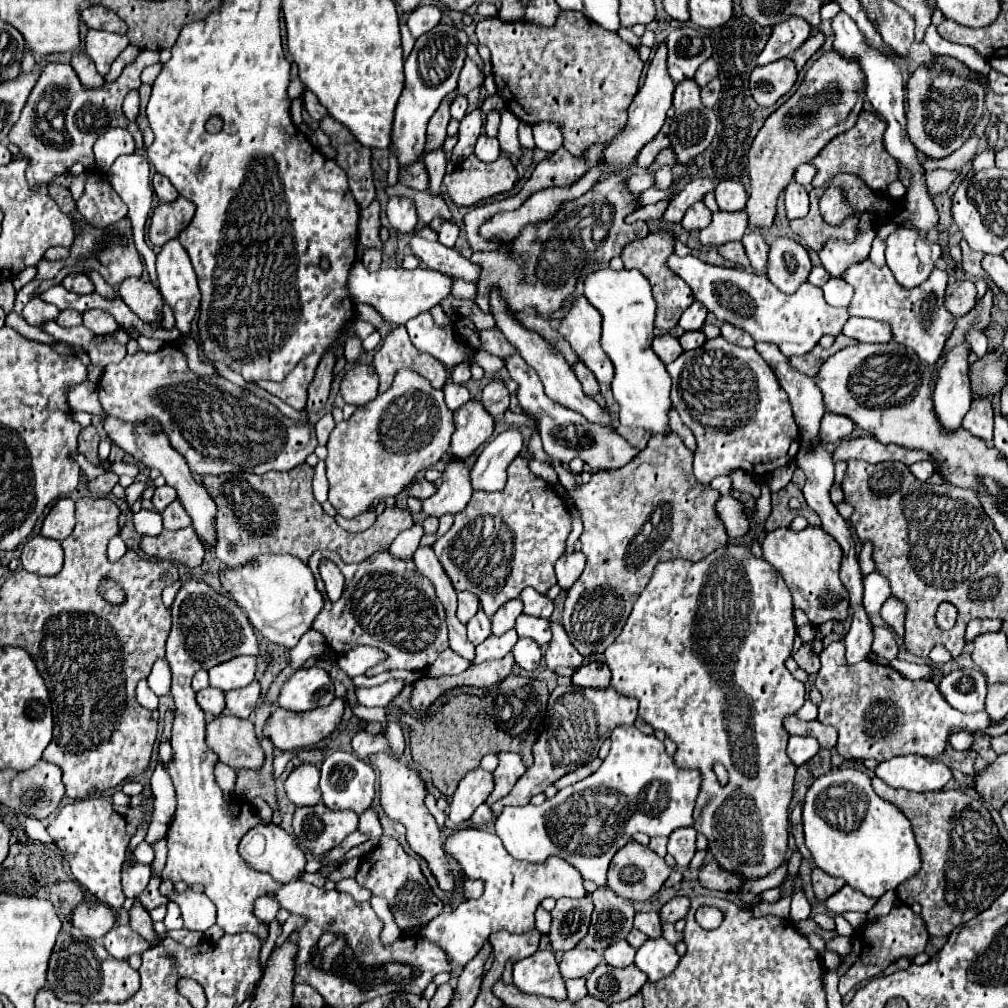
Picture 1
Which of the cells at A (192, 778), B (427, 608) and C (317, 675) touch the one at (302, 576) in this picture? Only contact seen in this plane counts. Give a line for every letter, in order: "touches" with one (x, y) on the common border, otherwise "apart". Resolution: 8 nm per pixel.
A: touches (243, 611)
B: touches (314, 580)
C: apart

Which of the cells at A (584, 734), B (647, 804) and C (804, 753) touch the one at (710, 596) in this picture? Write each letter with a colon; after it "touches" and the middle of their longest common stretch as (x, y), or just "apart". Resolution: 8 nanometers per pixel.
A: touches (623, 694)
B: touches (689, 768)
C: touches (787, 754)

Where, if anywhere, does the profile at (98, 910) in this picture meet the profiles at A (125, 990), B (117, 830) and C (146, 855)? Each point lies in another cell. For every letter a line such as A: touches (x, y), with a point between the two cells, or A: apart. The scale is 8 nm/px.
A: touches (88, 937)
B: touches (108, 905)
C: apart

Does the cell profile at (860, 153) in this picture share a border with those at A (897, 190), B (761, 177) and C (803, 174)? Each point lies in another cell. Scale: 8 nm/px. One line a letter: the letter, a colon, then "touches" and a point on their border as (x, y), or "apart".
A: touches (888, 184)
B: touches (836, 136)
C: touches (814, 173)

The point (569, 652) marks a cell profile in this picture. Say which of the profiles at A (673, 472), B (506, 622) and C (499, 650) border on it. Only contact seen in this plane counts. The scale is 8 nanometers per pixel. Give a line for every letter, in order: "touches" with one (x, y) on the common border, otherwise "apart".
A: touches (572, 642)
B: apart
C: apart

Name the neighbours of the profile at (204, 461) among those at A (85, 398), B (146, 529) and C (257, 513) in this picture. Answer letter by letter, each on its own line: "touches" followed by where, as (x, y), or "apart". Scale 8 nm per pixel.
A: touches (100, 402)
B: apart
C: touches (253, 472)

